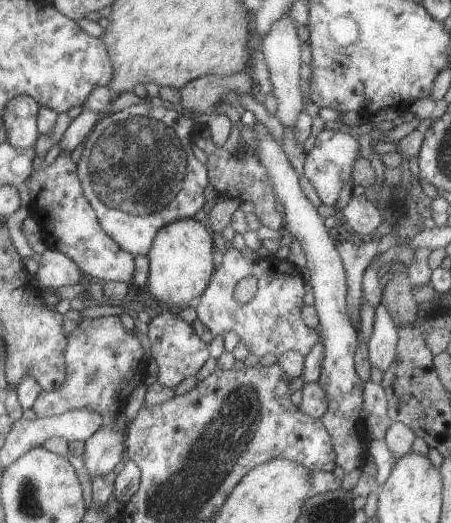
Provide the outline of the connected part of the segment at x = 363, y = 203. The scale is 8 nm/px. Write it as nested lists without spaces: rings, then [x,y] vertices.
[[[364,195],[352,196],[348,204],[338,210],[338,214],[343,224],[360,238],[371,234],[382,221],[380,212]]]

